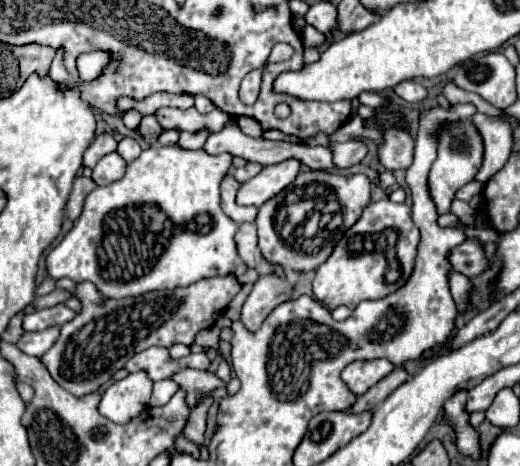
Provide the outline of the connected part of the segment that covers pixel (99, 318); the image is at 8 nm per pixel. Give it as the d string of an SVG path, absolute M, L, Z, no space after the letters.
M233 272L227 276L203 278L183 288L153 290L121 300L103 296L91 282L79 282L75 298L81 302L81 312L61 326L59 340L41 360L67 392L75 396L95 392L111 380L111 376L121 370L135 352L151 346L171 348L175 342L191 346L195 334L213 326L239 290L241 284Z

